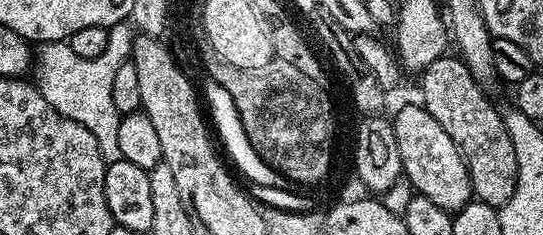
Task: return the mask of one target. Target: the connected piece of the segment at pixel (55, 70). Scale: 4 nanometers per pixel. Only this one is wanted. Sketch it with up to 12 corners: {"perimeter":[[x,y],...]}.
{"perimeter":[[126,22],[109,27],[96,60],[67,41],[36,52],[48,104],[96,136],[109,164],[121,159],[122,115],[113,81],[133,55]]}

